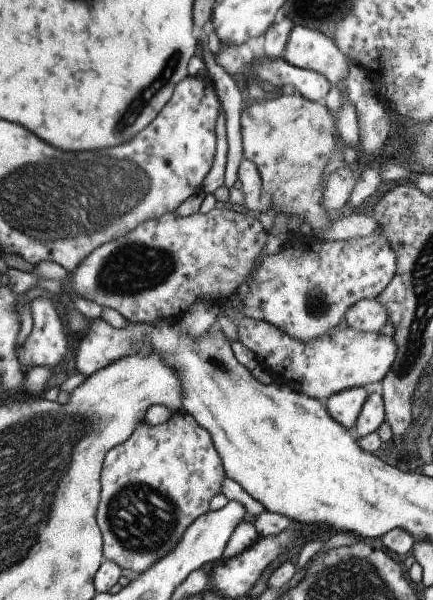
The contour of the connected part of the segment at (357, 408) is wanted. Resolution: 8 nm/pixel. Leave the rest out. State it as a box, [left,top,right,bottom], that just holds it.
[324,387,367,431]

